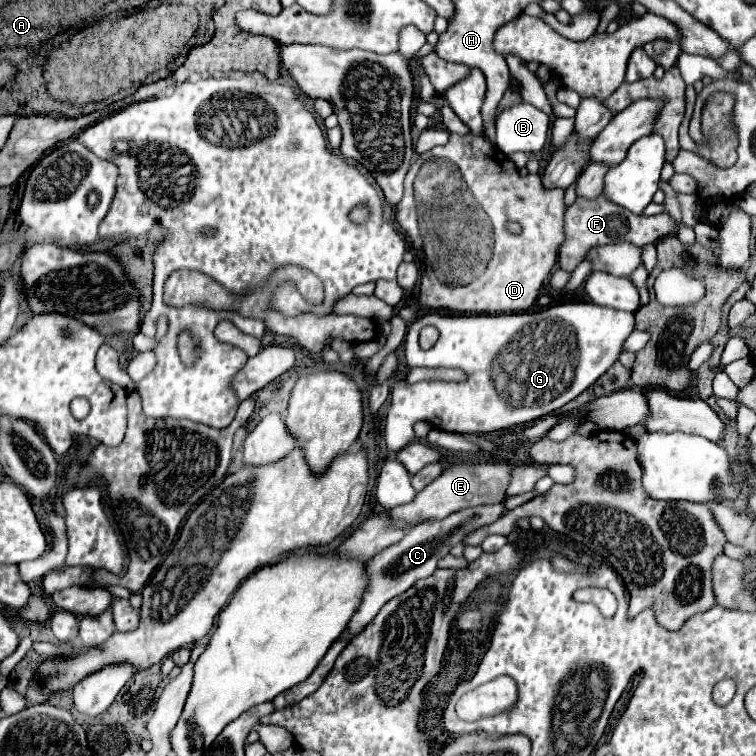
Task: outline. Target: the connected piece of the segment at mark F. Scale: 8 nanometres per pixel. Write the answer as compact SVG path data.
M600 195L596 199L578 197L566 213L566 241L560 247L560 269L571 273L585 258L589 250L598 245L608 245L614 241L630 241L638 247L644 247L648 243L656 243L668 235L674 235L678 231L678 223L668 213L658 213L654 217L642 217L628 213L628 209L620 209L620 205L614 205L608 201L608 197Z

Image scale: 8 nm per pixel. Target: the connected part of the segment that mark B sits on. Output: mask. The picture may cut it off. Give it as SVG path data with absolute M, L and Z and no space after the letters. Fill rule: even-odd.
M530 103L506 109L496 121L496 147L510 155L516 151L538 153L548 141L550 117Z

